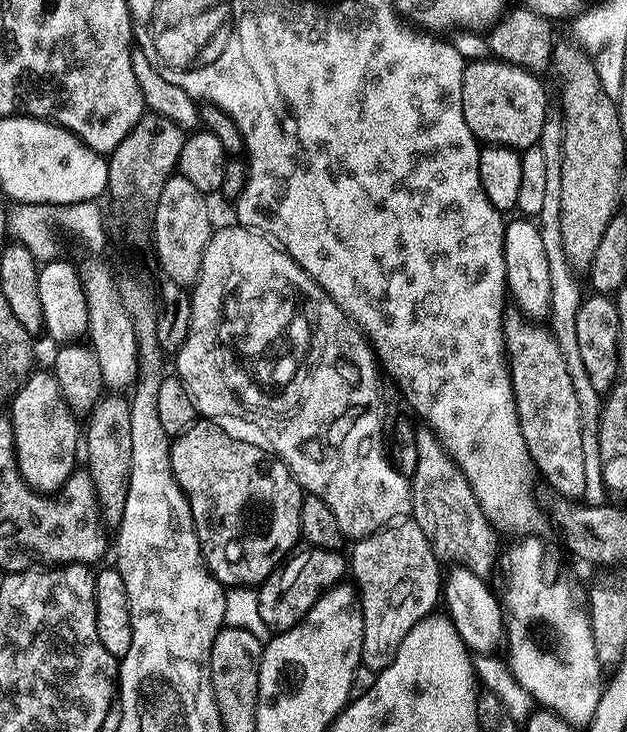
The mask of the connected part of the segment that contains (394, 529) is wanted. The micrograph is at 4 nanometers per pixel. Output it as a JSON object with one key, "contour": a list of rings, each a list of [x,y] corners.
{"contour":[[[411,518],[393,522],[386,528],[359,537],[350,552],[350,576],[358,593],[360,609],[362,610],[362,654],[360,659],[363,667],[380,672],[390,662],[394,662],[394,654],[398,654],[398,646],[402,646],[402,638],[418,626],[427,616],[433,615],[432,608],[442,600],[442,567],[425,534],[419,529],[416,521]]]}

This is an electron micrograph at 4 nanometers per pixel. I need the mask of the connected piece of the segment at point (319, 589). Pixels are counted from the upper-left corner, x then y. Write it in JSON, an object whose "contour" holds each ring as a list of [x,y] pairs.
{"contour":[[[311,546],[303,550],[305,552],[297,551],[289,555],[284,563],[259,585],[258,607],[266,626],[273,633],[288,632],[294,625],[299,624],[304,615],[312,609],[314,602],[320,600],[322,593],[328,592],[345,579],[346,556],[343,551],[331,552]]]}

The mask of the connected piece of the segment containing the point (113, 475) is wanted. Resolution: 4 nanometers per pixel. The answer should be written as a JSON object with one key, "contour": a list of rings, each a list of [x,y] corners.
{"contour":[[[112,390],[96,401],[96,405],[86,416],[82,448],[85,453],[88,451],[86,468],[96,482],[96,493],[100,495],[100,509],[107,523],[112,526],[123,524],[130,478],[130,400],[127,395]]]}

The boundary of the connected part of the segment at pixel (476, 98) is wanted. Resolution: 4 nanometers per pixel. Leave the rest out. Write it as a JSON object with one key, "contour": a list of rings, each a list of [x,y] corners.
{"contour":[[[495,58],[465,63],[462,74],[462,114],[466,118],[466,126],[470,126],[477,141],[484,144],[501,144],[517,150],[537,147],[540,136],[546,131],[547,124],[544,123],[548,120],[548,96],[540,85],[540,79],[539,75],[529,72],[527,68],[506,64]]]}

